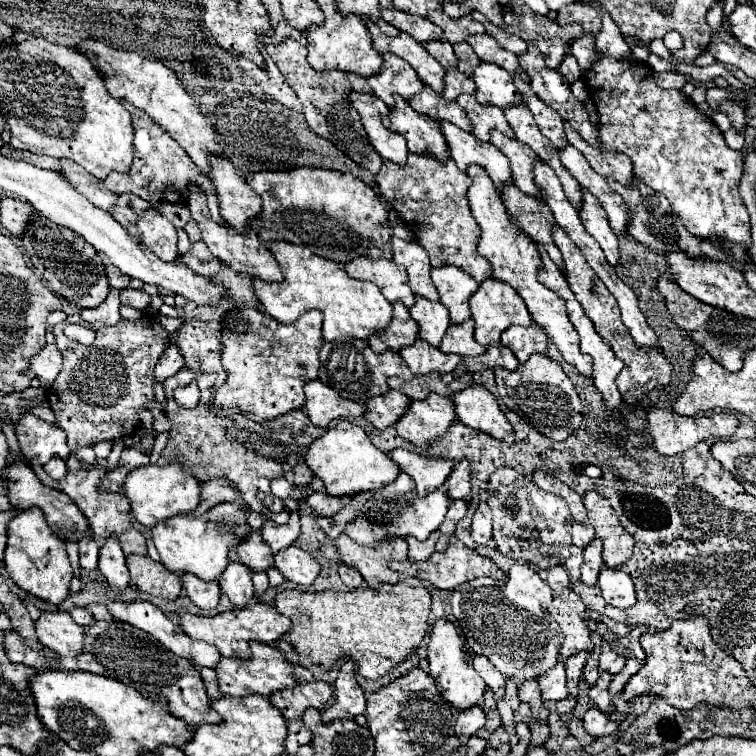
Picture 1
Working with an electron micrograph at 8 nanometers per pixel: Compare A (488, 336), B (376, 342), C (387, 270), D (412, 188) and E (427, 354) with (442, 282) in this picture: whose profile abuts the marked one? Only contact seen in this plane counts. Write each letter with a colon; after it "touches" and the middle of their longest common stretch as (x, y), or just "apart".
A: touches (469, 298)
B: apart
C: apart
D: touches (460, 268)
E: apart

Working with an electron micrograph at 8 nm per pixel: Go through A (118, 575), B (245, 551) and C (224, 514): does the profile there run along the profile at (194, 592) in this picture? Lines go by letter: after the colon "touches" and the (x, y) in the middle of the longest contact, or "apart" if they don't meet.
A: apart
B: apart
C: touches (197, 576)

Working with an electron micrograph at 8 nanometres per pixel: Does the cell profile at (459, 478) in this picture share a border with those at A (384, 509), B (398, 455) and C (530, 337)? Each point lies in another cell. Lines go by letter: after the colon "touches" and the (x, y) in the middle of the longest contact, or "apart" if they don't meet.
A: touches (447, 492)
B: touches (449, 474)
C: apart

